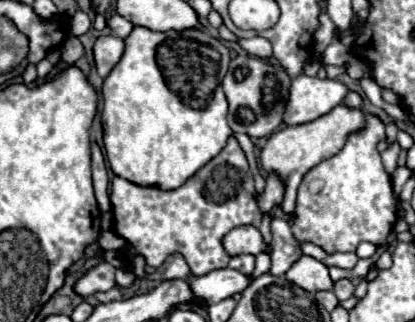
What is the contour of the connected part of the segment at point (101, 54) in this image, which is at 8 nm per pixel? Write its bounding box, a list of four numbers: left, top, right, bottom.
[93,34,125,78]

